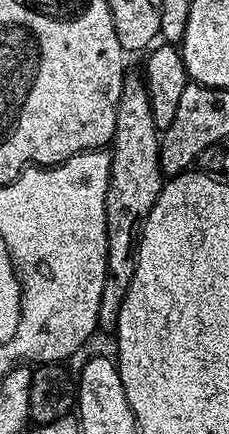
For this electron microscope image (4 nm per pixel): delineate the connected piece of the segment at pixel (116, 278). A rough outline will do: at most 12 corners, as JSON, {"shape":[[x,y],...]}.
{"shape":[[139,73],[110,143],[106,280],[97,327],[115,331],[166,178]]}

